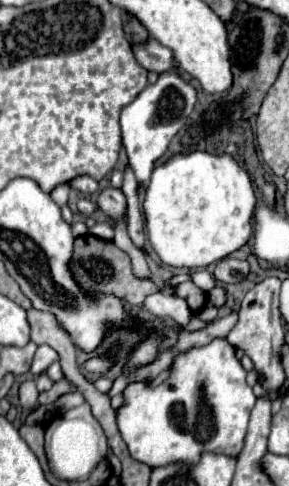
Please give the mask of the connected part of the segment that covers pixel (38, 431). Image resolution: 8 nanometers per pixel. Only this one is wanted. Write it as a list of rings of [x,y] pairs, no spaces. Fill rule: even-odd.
[[[22,425],[20,427],[22,439],[28,443],[28,447],[36,453],[36,457],[42,457],[44,461],[44,427],[42,425]]]

